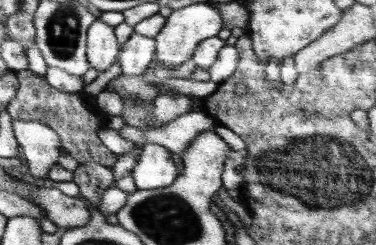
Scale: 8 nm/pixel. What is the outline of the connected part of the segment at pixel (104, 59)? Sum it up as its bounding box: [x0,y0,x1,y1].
[88,19,121,72]

